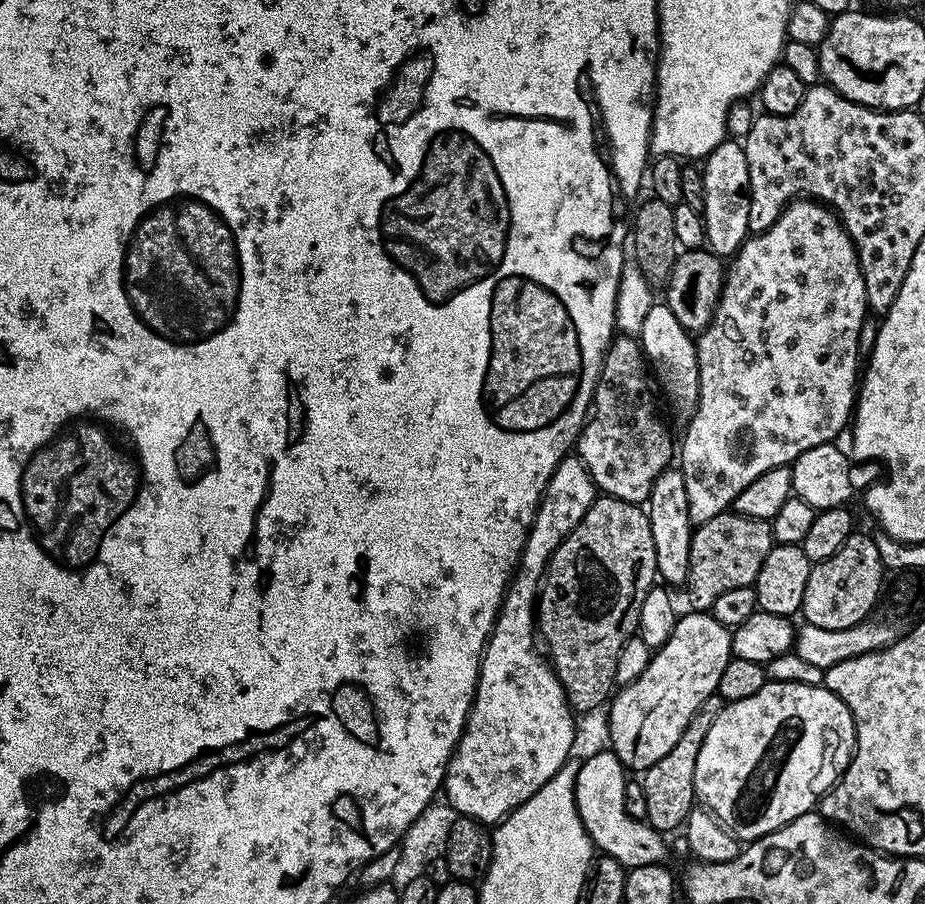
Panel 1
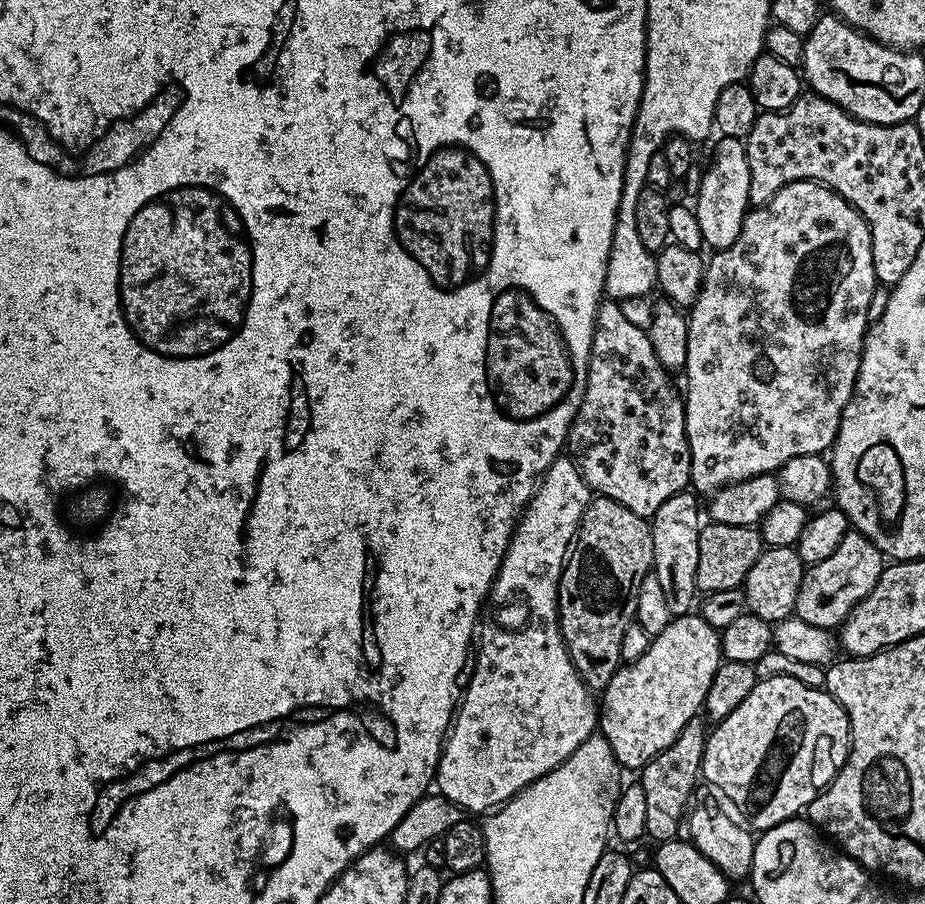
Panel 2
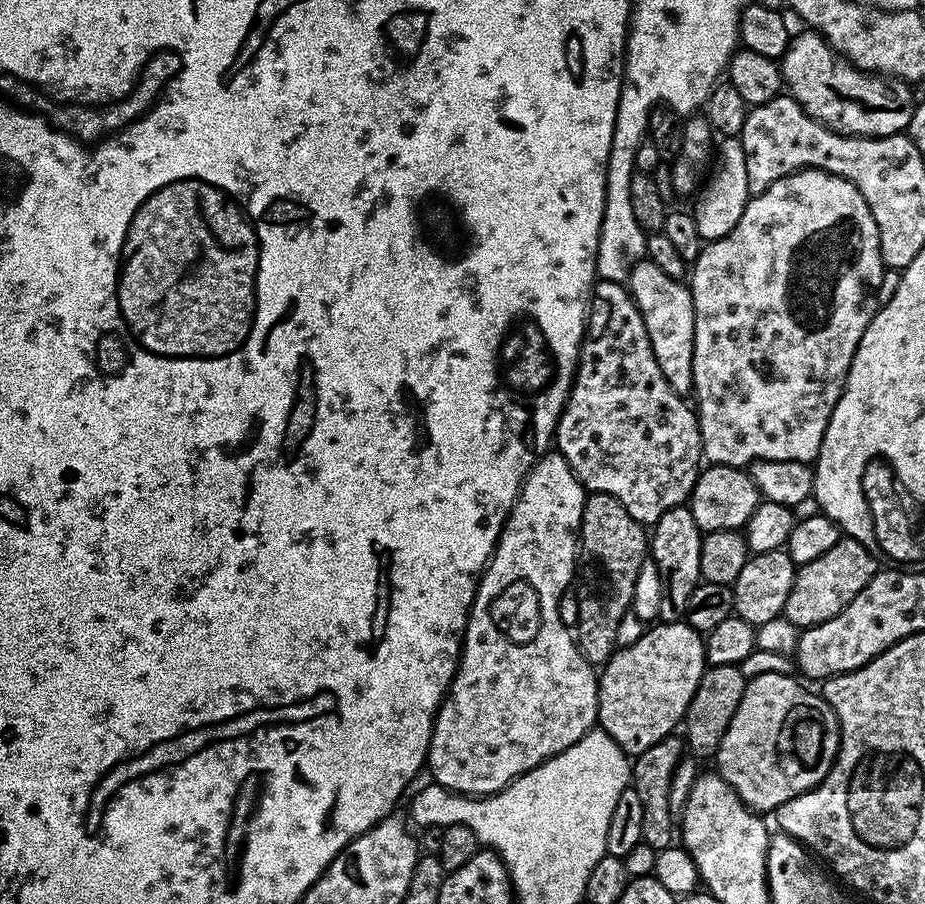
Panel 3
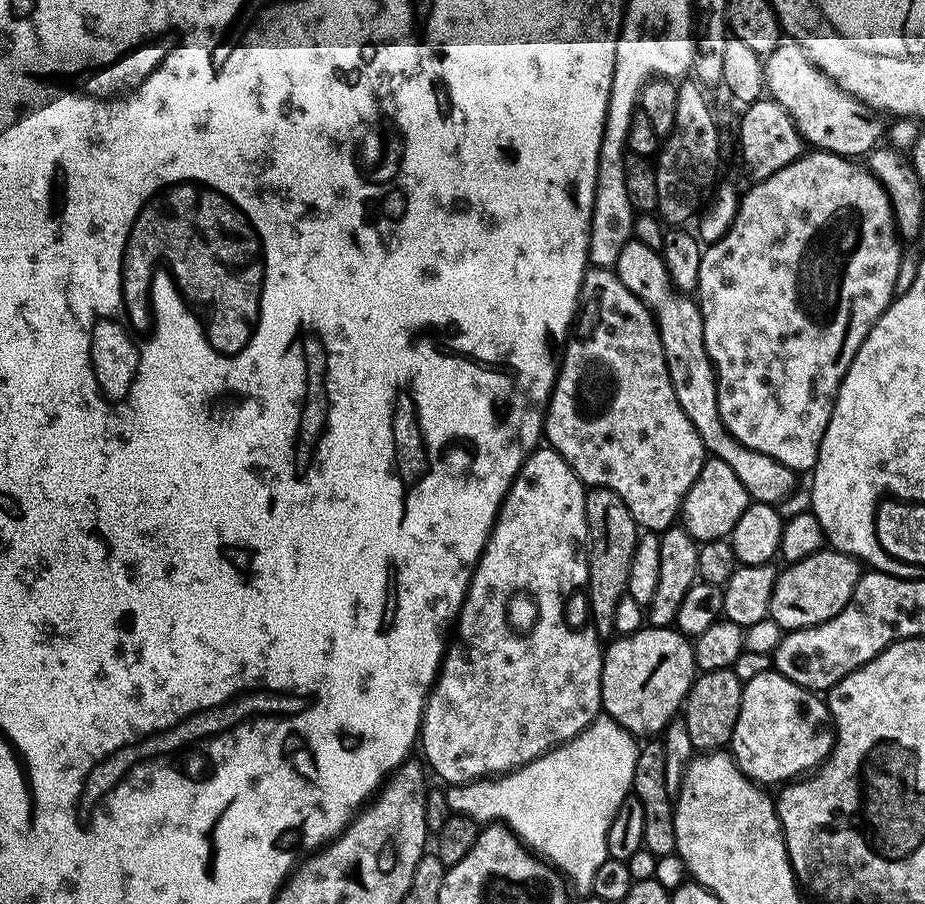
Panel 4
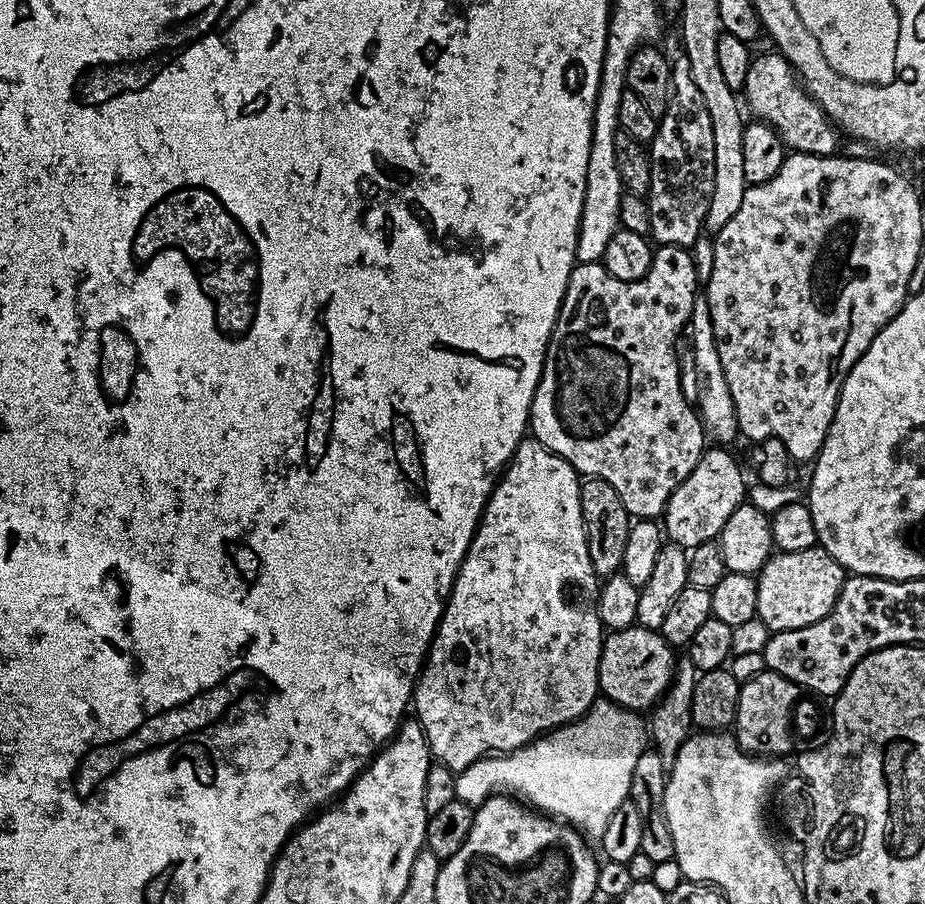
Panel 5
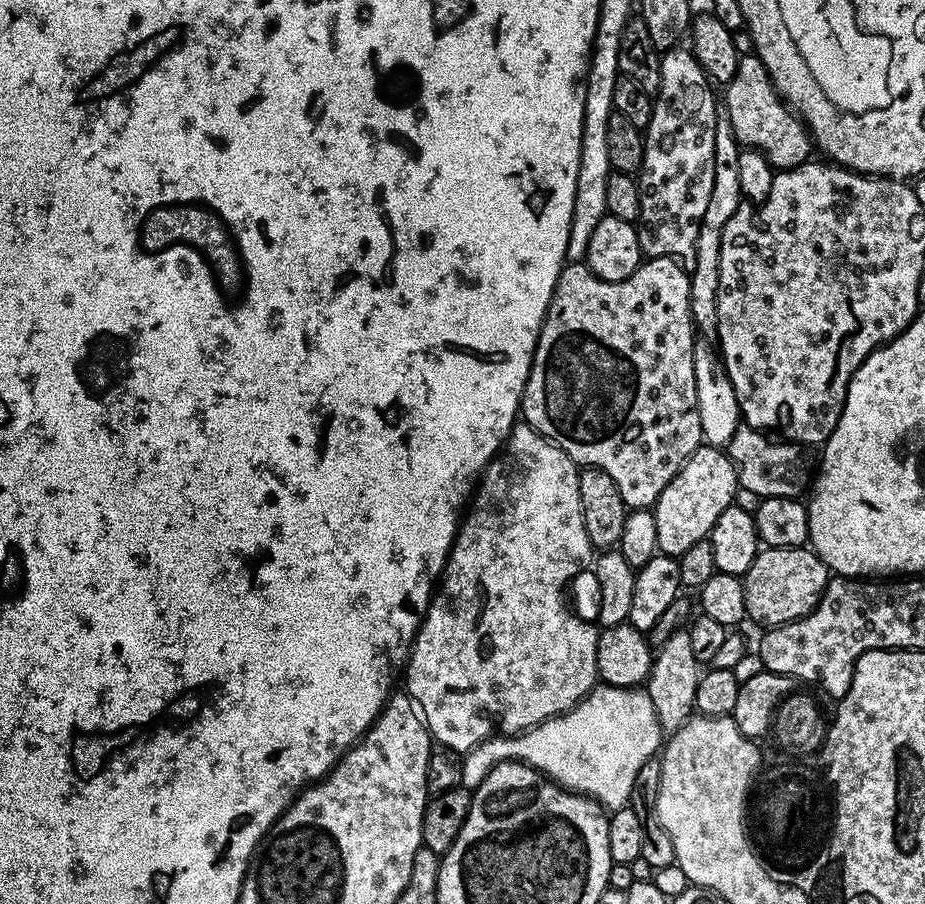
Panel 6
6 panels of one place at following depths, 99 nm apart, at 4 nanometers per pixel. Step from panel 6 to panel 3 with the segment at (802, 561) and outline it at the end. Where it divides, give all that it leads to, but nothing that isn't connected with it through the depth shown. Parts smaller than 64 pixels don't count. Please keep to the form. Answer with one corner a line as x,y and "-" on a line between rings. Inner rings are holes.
844,536
831,550
826,550
822,558
814,558
814,562
799,565
794,578
794,586
790,586
790,598
786,598
786,606
782,613
784,619
790,621
798,630
813,628
815,624
834,618
843,608
874,578
878,571
877,557
862,542
853,536

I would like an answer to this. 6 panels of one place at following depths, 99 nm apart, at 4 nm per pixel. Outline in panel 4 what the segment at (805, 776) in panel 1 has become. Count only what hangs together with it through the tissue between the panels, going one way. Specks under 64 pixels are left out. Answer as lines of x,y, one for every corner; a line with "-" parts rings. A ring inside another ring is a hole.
775,670
762,672
743,685
740,713
734,726
730,749
732,748
732,756
736,759
735,767
740,768
744,776
748,776
761,786
769,786
768,784
780,786
785,782
795,781
801,774
808,772
807,768
815,769
828,759
834,743
834,732
830,727
827,703
819,695
809,692
806,688
800,688

